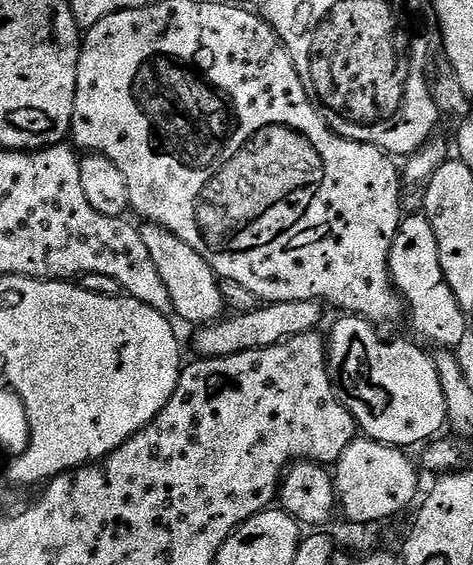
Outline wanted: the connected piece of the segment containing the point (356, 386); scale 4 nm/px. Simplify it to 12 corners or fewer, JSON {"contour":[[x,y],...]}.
{"contour":[[360,315],[327,334],[329,376],[362,436],[428,444],[447,427],[424,346]]}

